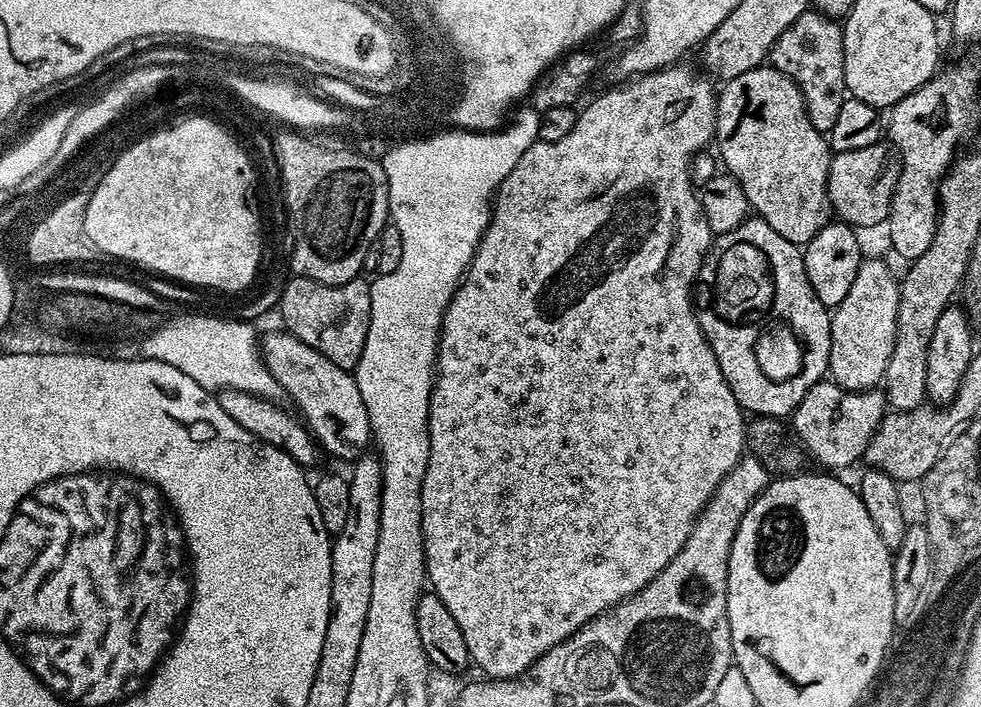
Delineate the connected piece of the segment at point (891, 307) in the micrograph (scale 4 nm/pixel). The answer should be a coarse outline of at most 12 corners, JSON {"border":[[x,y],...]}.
{"border":[[861,259],[831,313],[828,374],[852,392],[882,381],[900,285]]}

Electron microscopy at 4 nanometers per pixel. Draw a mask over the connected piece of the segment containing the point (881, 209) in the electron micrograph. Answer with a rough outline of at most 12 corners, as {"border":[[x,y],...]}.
{"border":[[887,143],[832,156],[828,203],[853,229],[885,223],[900,173]]}

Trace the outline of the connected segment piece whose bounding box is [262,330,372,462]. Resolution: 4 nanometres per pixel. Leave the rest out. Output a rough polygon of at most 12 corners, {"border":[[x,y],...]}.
{"border":[[287,330],[264,364],[317,445],[355,461],[372,436],[355,375]]}

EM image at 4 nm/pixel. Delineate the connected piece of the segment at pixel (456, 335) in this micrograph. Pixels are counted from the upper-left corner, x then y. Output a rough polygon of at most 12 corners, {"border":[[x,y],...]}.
{"border":[[717,89],[506,174],[440,327],[424,566],[514,680],[746,452],[698,326]]}

